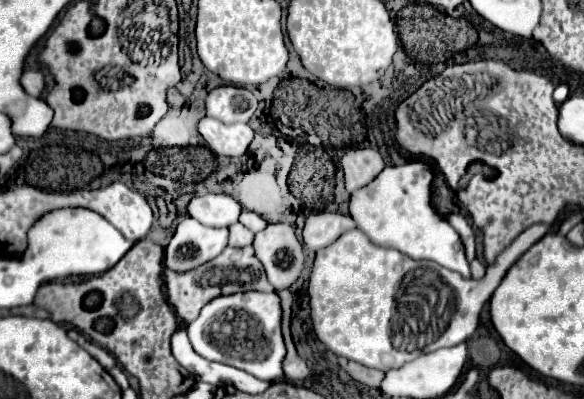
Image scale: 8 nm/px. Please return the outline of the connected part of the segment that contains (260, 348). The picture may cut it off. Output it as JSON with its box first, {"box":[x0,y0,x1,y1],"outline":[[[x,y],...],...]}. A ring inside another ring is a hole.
{"box":[188,291,286,383],"outline":[[[276,291],[234,293],[212,299],[200,311],[198,319],[188,323],[188,337],[194,351],[206,351],[202,353],[204,359],[232,365],[262,381],[274,383],[276,379],[284,377],[282,359],[286,357],[286,347],[280,323],[282,323],[282,307]]]}

